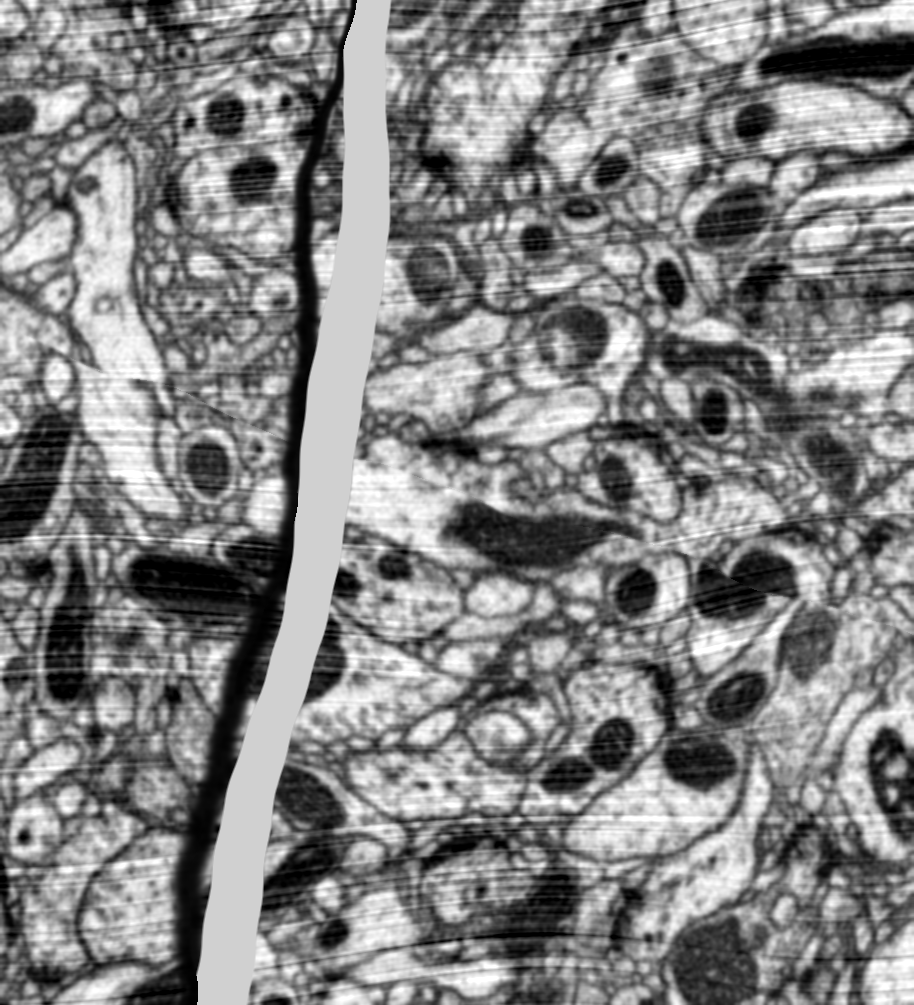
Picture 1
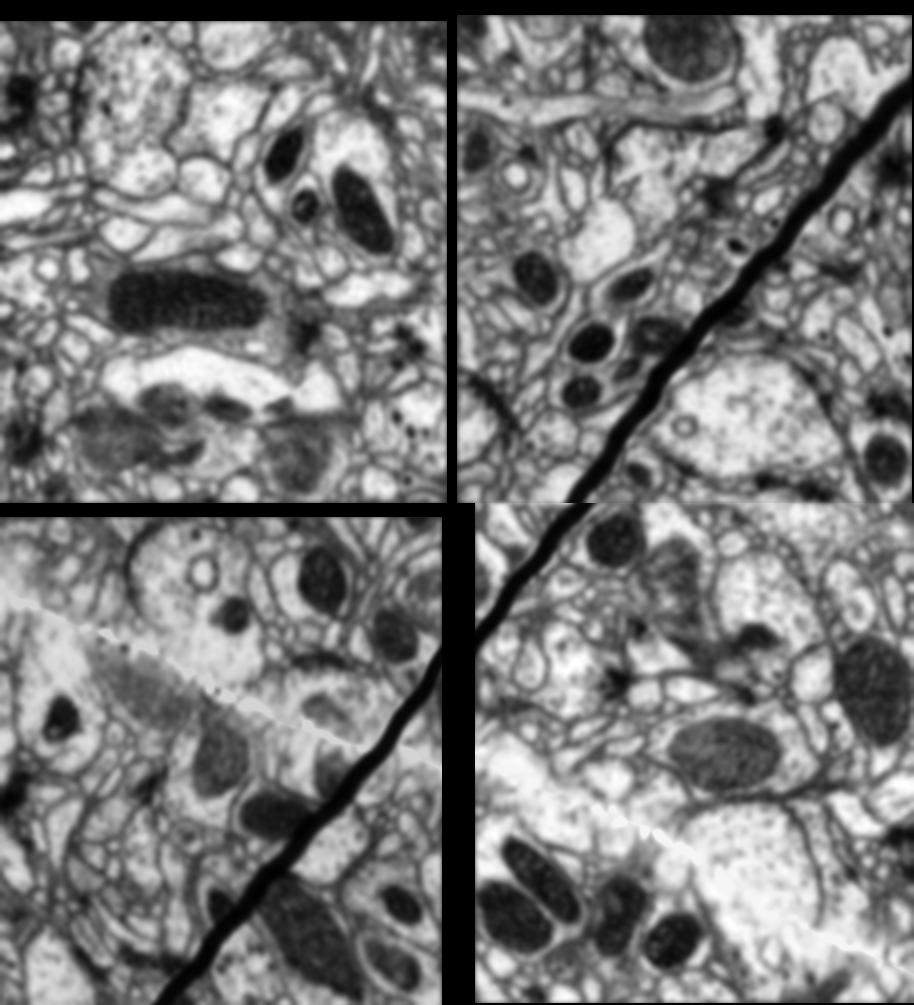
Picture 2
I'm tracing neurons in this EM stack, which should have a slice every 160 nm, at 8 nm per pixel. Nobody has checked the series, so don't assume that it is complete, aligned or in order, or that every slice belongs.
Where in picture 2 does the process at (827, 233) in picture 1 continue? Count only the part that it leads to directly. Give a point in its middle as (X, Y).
(125, 234)

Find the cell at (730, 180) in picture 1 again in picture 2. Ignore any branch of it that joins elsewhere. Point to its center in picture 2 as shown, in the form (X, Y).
(205, 179)

